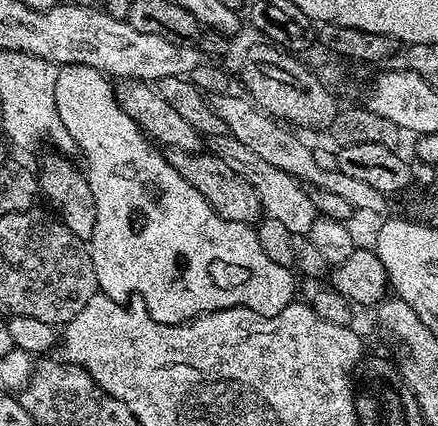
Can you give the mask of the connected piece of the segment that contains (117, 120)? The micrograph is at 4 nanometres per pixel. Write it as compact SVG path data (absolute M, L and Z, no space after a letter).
M60 66L58 72L57 112L61 116L61 124L65 124L69 136L73 136L78 153L80 155L83 153L84 163L82 162L82 165L85 167L85 175L95 201L96 224L89 239L89 249L101 293L121 303L126 303L132 296L137 296L138 301L142 302L151 313L153 320L157 320L161 324L186 324L203 317L204 314L214 314L216 310L233 308L235 306L235 282L239 282L239 278L235 278L235 262L239 262L239 250L243 250L243 246L251 246L251 250L261 248L254 229L248 223L222 218L209 204L209 200L205 200L205 196L201 196L201 192L197 192L197 188L193 188L193 184L188 184L179 175L177 168L173 168L173 164L169 164L164 151L152 142L140 130L134 118L130 118L119 106L119 101L115 98L115 87L108 75L100 74L99 71L88 66Z

